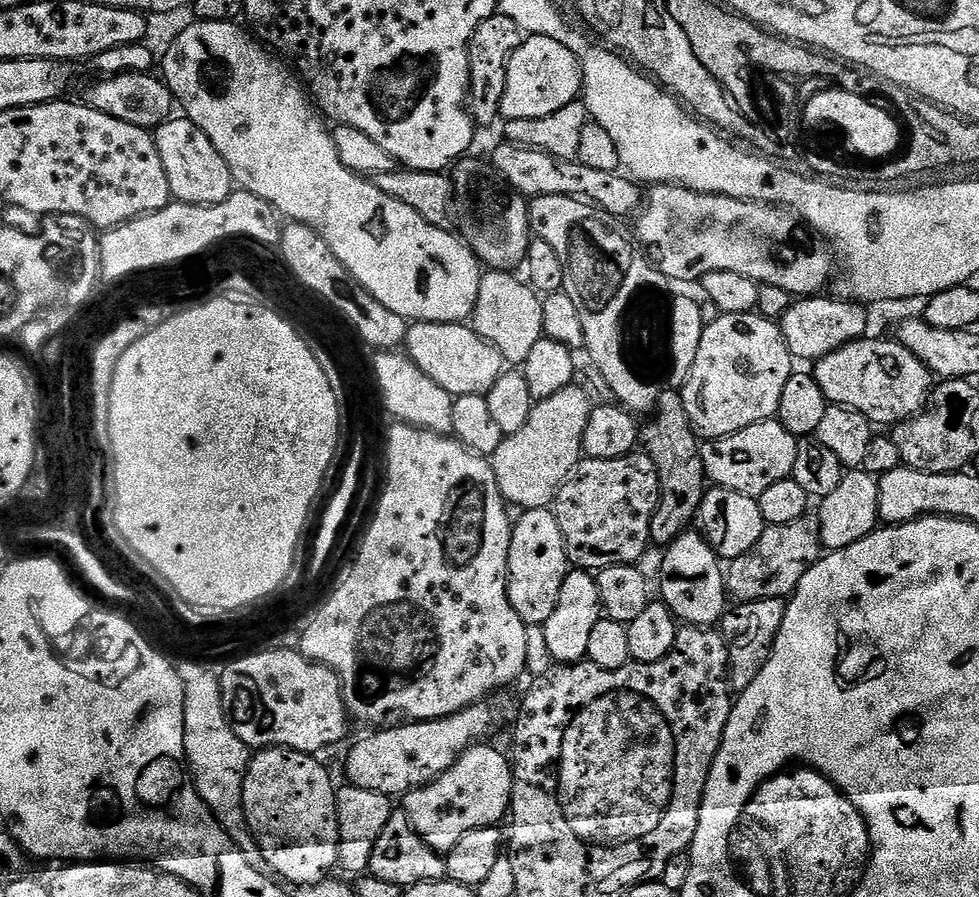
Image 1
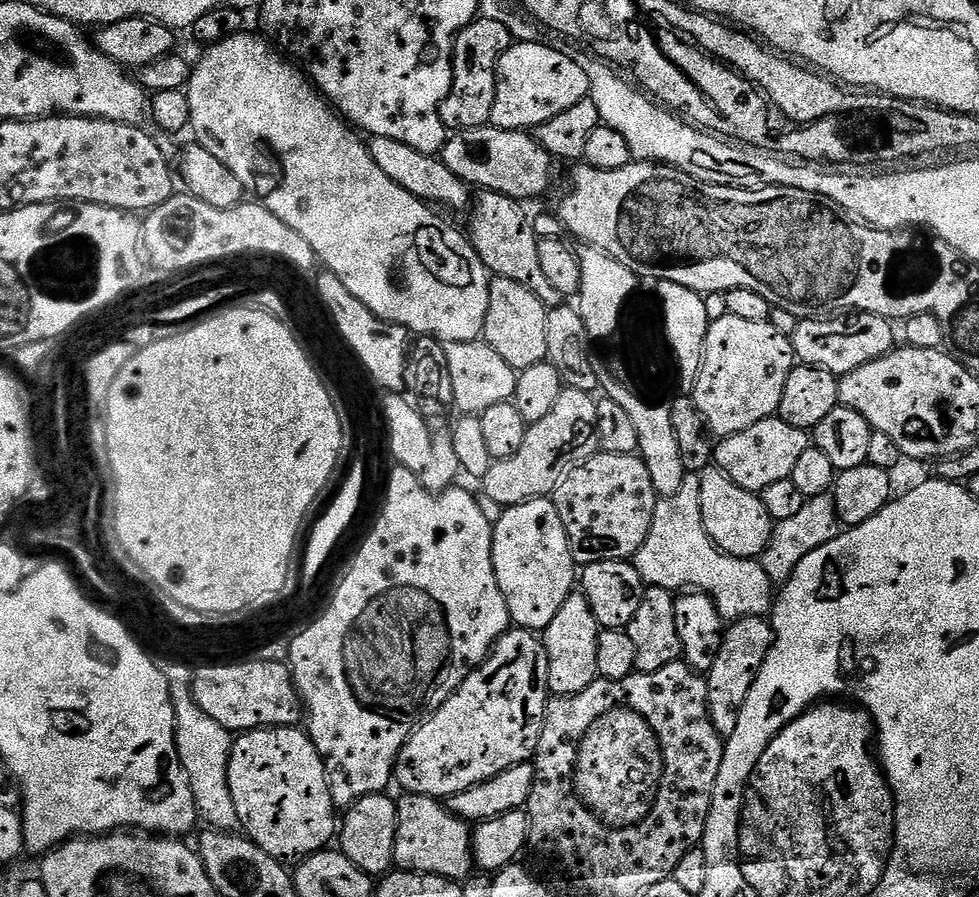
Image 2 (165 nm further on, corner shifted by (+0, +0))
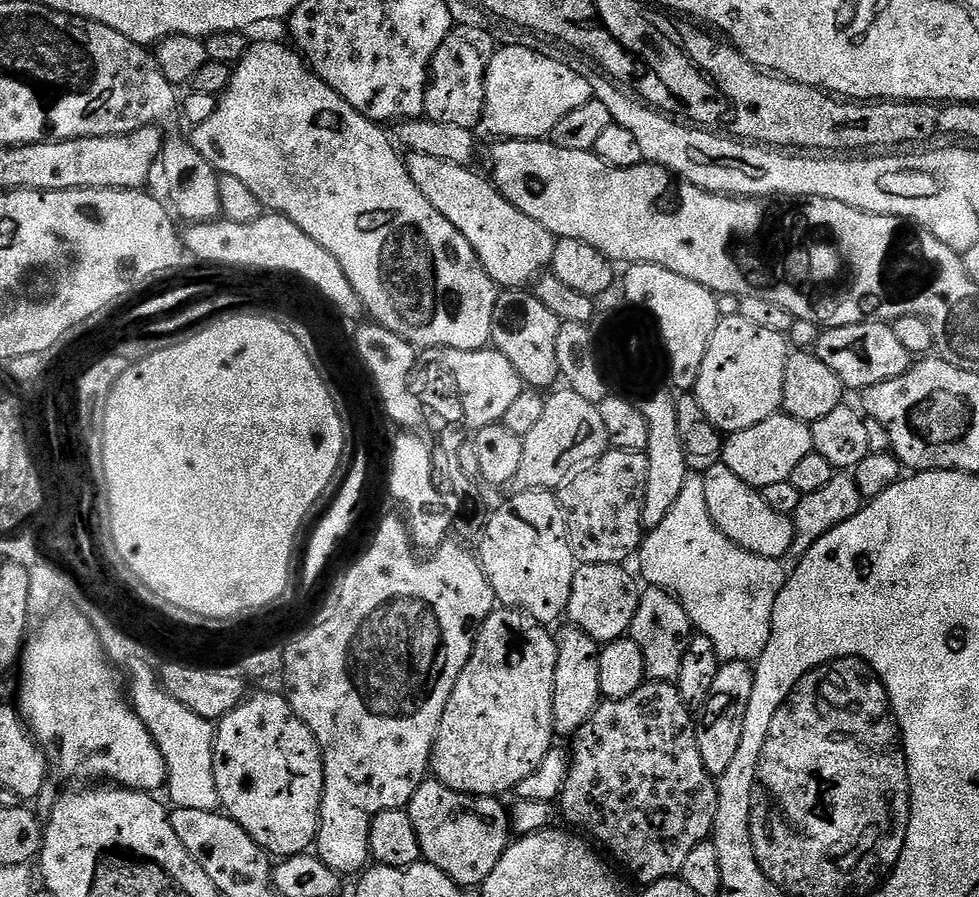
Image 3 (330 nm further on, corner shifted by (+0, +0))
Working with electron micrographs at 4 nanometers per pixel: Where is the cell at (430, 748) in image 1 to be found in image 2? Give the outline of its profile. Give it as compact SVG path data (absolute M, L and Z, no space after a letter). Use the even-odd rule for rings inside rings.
M513 627L505 632L504 637L496 643L496 647L492 649L491 654L487 656L480 667L475 668L462 683L458 686L458 690L452 697L441 706L433 716L428 717L424 723L412 732L412 737L404 743L402 750L396 759L396 771L394 773L395 783L404 787L405 793L413 792L414 794L422 794L423 796L434 796L437 798L451 798L462 794L466 790L470 790L474 786L478 786L482 782L486 782L490 778L494 778L498 774L502 774L506 770L510 770L519 764L527 764L535 757L536 747L540 741L542 734L542 726L544 725L544 715L548 709L550 693L548 691L548 659L546 658L546 650L544 649L541 637L533 634L526 628Z

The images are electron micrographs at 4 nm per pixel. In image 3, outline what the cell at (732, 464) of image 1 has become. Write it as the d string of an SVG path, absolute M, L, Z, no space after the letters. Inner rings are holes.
M777 414L750 426L750 430L738 430L724 440L722 462L742 478L751 488L763 489L773 482L786 482L792 479L798 462L806 454L814 451L812 446L812 429L798 418Z

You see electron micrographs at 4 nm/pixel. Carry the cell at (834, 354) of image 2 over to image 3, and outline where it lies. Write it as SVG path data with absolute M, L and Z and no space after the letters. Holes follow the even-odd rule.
M888 322L823 329L816 339L814 351L818 358L822 358L822 362L826 362L826 366L830 366L830 370L834 370L834 374L838 374L838 378L848 390L863 390L878 386L878 382L898 378L906 374L914 363L912 353L906 350L906 346L902 346L902 342L898 342L898 337Z

